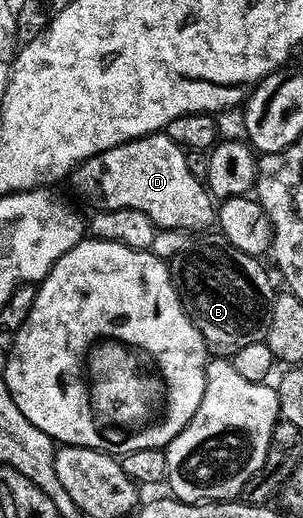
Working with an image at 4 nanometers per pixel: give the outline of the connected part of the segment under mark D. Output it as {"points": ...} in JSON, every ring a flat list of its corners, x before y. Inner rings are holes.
{"points":[[164,132,149,134,146,138,136,138,115,148,107,148,102,154,91,156,73,171,72,182,78,196,83,201,90,202,94,211,135,208,135,212,143,212,143,216,150,218,154,226,162,230,194,232,193,230,201,230,204,226,212,227,215,222,215,202,204,181,191,176,191,168,187,168,185,150,176,146]]}

